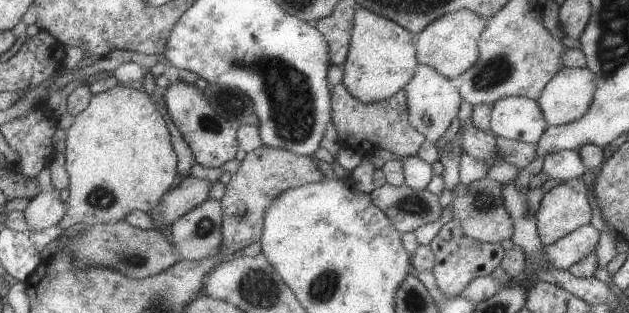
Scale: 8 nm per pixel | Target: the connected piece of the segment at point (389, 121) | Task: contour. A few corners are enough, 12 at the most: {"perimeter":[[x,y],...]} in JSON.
{"perimeter":[[404,88],[373,104],[332,89],[337,142],[360,156],[416,156],[425,136]]}

